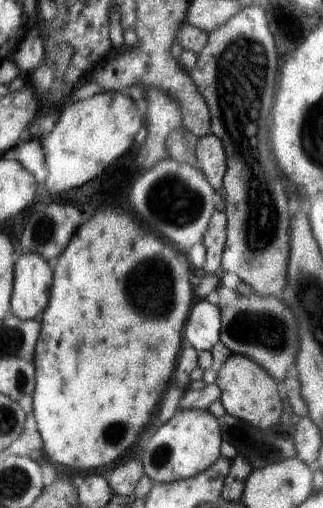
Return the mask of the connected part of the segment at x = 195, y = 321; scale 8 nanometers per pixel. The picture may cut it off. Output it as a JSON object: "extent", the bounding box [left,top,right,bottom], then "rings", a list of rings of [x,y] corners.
{"extent":[183,298,220,352],"rings":[[[202,298],[190,309],[183,336],[198,352],[204,352],[219,341],[220,329],[220,309]]]}

